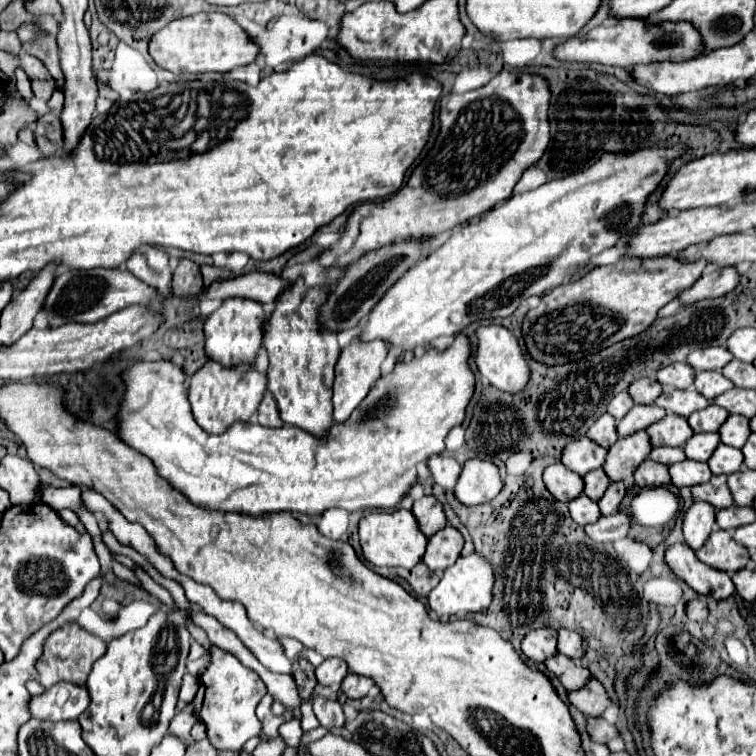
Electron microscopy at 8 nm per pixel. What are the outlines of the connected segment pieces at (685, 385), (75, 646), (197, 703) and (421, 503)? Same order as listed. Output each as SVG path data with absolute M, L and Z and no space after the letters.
M673 363L673 365L657 371L657 379L663 385L671 385L675 389L689 389L689 387L693 387L695 369L689 367L689 363Z
M75 621L65 623L63 627L55 629L43 643L43 653L37 659L37 673L39 673L39 683L49 689L53 683L59 681L69 681L69 683L85 683L87 675L91 671L91 665L105 653L107 645L101 641L97 635L91 631L79 627Z
M219 647L209 649L209 665L199 677L199 689L193 699L195 713L207 727L207 739L217 751L241 751L243 745L261 733L261 721L255 715L259 701L265 697L265 683L257 673L243 667L231 653Z
M425 495L421 499L417 499L413 503L413 515L415 519L419 521L419 527L421 531L431 537L435 535L439 529L443 529L447 525L447 517L445 517L445 511L443 511L443 505L437 497L433 495Z

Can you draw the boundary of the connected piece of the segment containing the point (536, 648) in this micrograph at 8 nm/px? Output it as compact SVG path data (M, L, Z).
M541 629L541 631L529 631L521 643L521 651L527 659L543 663L557 655L557 631L553 629Z

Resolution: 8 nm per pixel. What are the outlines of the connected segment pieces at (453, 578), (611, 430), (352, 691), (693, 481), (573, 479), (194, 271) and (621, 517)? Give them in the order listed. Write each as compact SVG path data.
M471 553L467 557L459 557L457 563L449 569L445 569L439 585L429 593L429 607L441 617L441 615L455 615L459 611L483 611L493 601L493 563L477 553Z
M605 413L605 415L601 415L601 417L595 421L595 425L589 429L587 435L589 435L593 441L597 441L601 447L609 449L609 447L619 439L619 435L617 435L617 423L615 423L615 419L613 419L609 413Z
M349 671L347 677L345 677L343 683L341 683L341 691L343 691L345 695L349 695L351 699L359 699L359 697L365 697L373 685L375 685L373 679Z
M685 459L681 463L671 465L669 473L671 473L671 483L675 487L693 487L699 483L707 483L713 477L707 463L693 461L693 459Z
M563 463L549 465L543 473L543 481L557 501L571 501L583 493L583 477L569 471Z
M179 259L173 271L173 291L175 295L197 295L203 289L199 265L191 259Z
M615 513L609 517L599 517L597 523L585 525L585 533L597 543L613 543L627 537L631 529L631 517L625 513Z

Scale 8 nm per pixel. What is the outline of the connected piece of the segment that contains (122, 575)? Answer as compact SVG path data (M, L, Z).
M112 560L112 563L114 565L113 572L119 579L142 586L140 581L138 580L138 578L135 576L135 574L133 573L131 569L123 566L116 560Z

